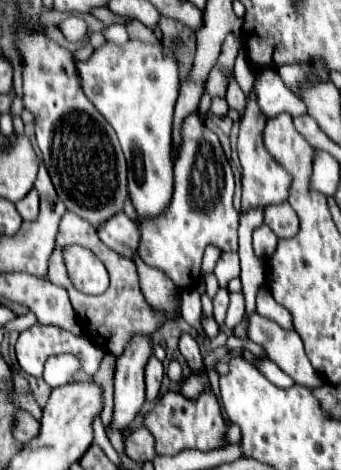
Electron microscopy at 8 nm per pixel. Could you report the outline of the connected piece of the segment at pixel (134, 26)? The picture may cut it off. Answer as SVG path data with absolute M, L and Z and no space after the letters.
M138 19L128 21L126 29L128 29L130 39L140 39L140 41L144 41L144 43L158 43L158 39L156 39L156 35L152 33L152 29L148 29L148 27L146 27L142 21L138 21Z

